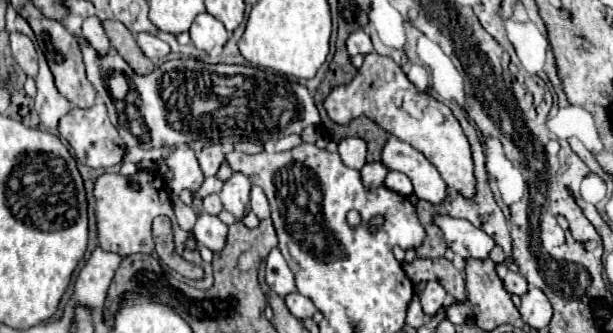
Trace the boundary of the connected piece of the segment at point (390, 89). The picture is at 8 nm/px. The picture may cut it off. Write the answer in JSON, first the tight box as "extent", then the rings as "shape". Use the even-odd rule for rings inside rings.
{"extent":[324,51,476,197],"shape":[[[374,51],[364,55],[364,63],[352,83],[336,87],[336,91],[326,97],[324,107],[330,119],[340,125],[350,123],[358,115],[366,115],[390,135],[424,153],[424,157],[438,169],[448,187],[460,191],[464,197],[472,197],[476,193],[472,153],[468,139],[460,129],[460,123],[444,103],[436,101],[424,91],[418,91],[392,57],[384,57]]]}

